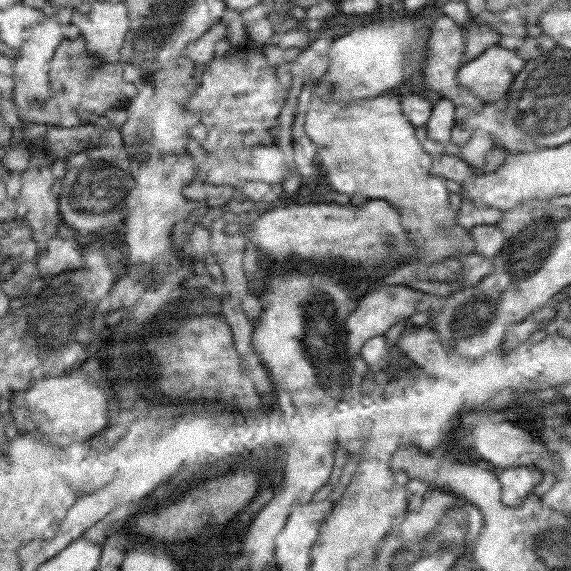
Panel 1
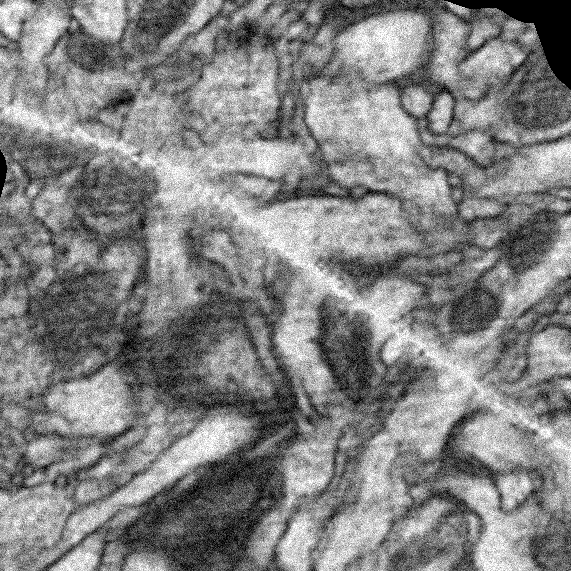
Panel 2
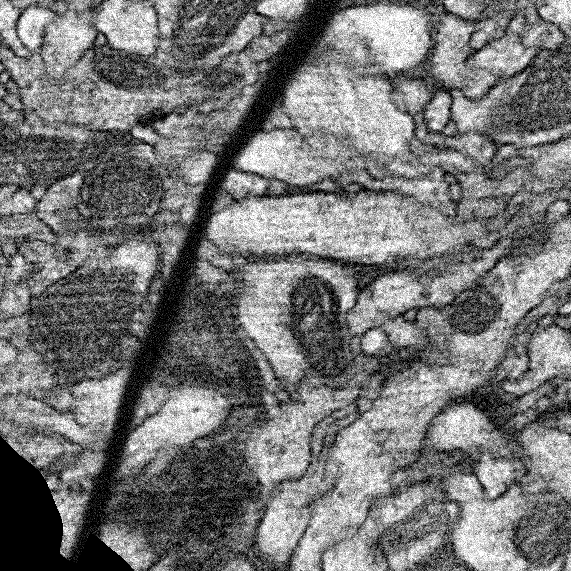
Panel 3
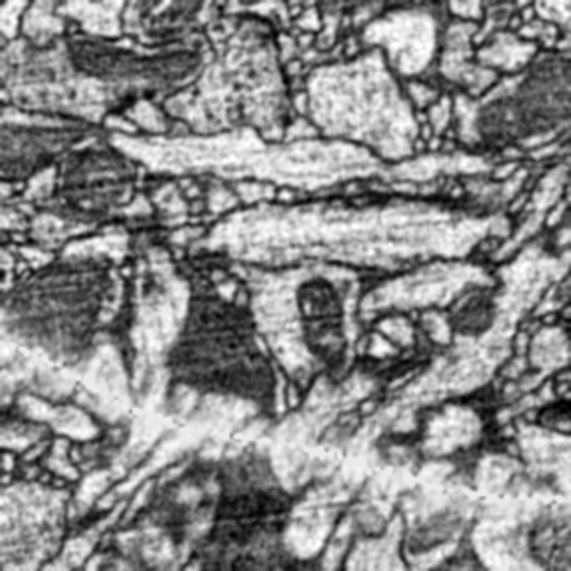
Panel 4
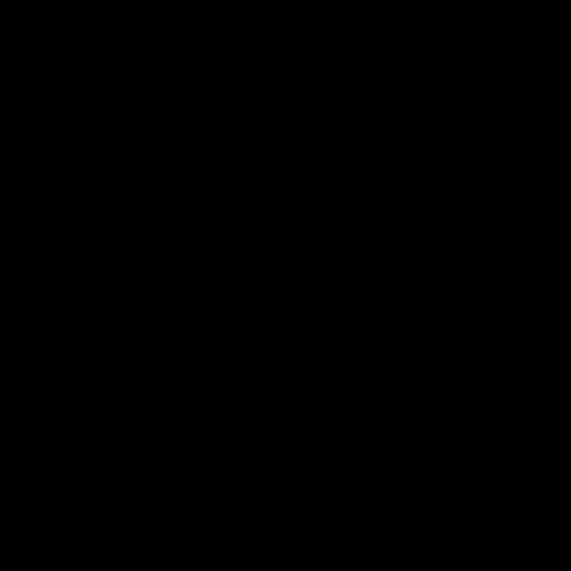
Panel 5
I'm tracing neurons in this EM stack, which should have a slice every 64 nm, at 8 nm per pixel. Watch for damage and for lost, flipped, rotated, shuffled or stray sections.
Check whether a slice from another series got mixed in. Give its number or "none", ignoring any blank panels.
none

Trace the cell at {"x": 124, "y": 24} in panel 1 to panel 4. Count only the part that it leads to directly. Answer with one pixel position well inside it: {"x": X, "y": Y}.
{"x": 97, "y": 8}

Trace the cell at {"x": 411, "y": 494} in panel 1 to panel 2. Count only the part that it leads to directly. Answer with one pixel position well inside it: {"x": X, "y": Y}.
{"x": 420, "y": 491}

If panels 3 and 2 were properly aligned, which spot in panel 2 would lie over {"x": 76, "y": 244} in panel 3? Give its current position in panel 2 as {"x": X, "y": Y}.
{"x": 71, "y": 242}

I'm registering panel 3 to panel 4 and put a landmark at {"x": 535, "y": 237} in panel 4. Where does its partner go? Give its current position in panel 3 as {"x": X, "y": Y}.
{"x": 533, "y": 235}

